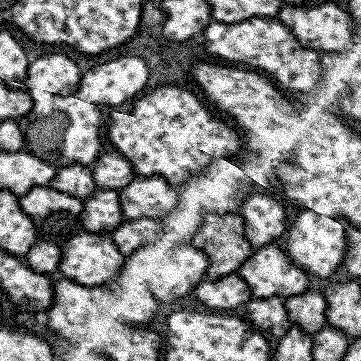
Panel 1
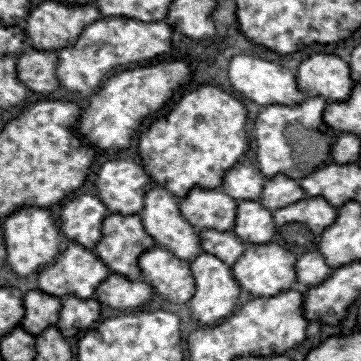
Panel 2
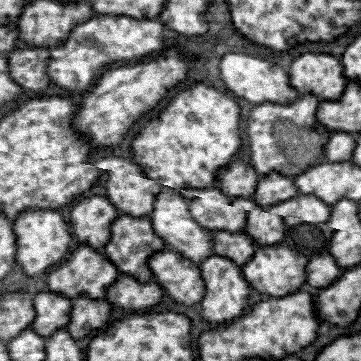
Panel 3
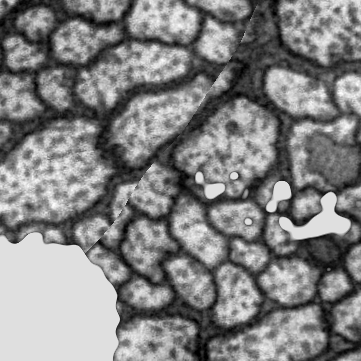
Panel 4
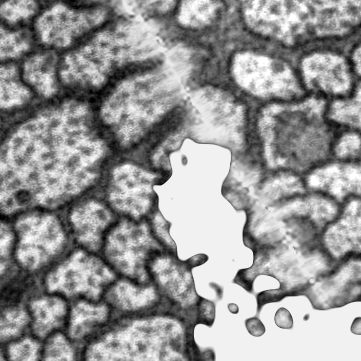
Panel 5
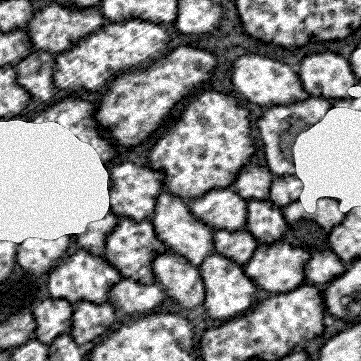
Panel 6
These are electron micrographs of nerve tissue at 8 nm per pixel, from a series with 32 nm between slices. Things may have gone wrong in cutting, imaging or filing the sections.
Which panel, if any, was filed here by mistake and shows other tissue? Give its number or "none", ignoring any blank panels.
none

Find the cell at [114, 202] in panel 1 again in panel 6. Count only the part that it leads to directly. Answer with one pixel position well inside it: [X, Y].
[268, 223]

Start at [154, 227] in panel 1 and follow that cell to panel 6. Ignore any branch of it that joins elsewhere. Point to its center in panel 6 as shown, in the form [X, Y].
[240, 246]

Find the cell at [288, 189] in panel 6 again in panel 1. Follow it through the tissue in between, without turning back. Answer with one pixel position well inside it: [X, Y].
[75, 180]

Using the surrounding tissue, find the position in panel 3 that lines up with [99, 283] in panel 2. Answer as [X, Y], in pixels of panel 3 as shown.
[108, 285]

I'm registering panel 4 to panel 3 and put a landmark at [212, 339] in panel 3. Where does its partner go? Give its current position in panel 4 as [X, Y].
[218, 345]

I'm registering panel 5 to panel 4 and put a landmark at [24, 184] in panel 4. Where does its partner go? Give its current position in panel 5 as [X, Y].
[15, 173]

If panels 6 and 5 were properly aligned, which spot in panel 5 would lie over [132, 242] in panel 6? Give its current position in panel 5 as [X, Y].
[131, 241]

